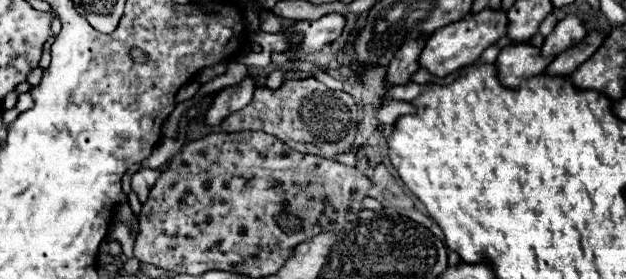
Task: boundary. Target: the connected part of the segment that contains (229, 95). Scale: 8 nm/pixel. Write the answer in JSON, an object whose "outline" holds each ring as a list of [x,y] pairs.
{"outline":[[[247,75],[241,83],[233,85],[233,87],[225,87],[221,89],[217,95],[215,95],[215,101],[213,105],[207,109],[205,113],[205,123],[215,127],[219,125],[227,115],[243,109],[251,97],[253,97],[253,91],[255,91],[255,79],[251,75]]]}

